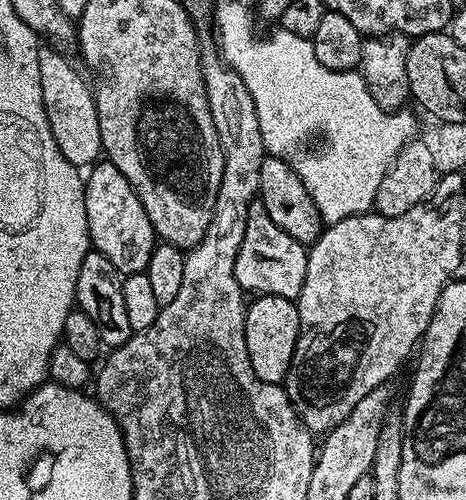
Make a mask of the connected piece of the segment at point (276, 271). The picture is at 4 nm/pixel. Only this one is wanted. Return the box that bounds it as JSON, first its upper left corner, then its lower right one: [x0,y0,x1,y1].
[234,200,308,299]

